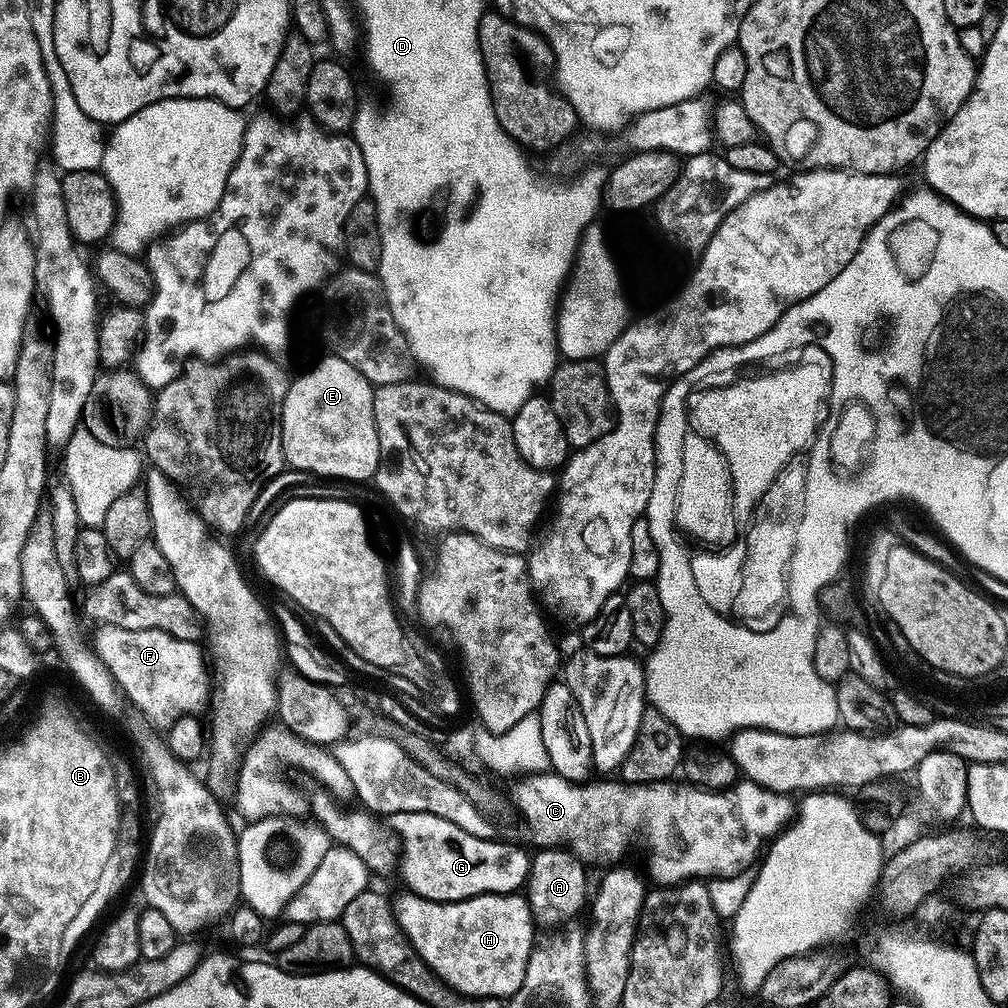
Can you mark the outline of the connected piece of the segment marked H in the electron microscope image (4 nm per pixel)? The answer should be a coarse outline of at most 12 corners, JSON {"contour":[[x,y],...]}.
{"contour":[[400,890],[396,925],[464,996],[511,998],[534,947],[523,895]]}

